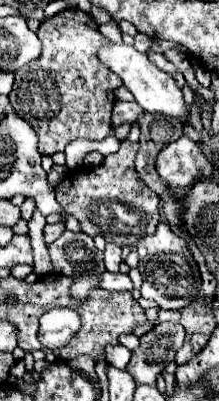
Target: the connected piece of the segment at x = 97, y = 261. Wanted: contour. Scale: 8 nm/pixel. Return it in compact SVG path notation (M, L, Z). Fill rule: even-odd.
M66 230L56 242L48 244L54 272L70 274L74 278L72 294L76 298L86 298L90 288L96 288L100 282L102 252L96 250L94 240L84 232Z

